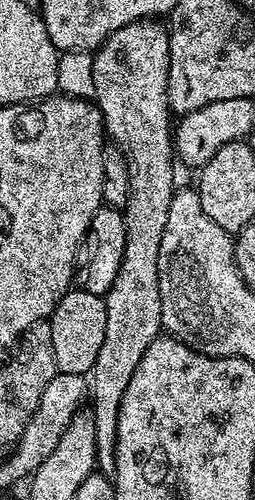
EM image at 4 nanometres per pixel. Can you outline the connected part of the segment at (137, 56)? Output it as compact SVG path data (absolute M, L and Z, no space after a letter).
M158 18L139 19L136 23L117 29L94 52L93 59L93 96L94 102L103 114L103 125L110 142L119 148L129 173L129 193L127 203L121 208L125 221L125 253L121 257L121 269L113 277L113 285L107 290L105 309L105 341L97 361L89 372L89 414L97 433L97 453L95 461L102 474L111 477L115 473L115 446L117 445L117 417L121 413L121 397L137 370L141 356L155 339L160 338L161 289L157 257L161 253L161 236L165 234L165 221L169 218L169 205L173 201L175 167L177 156L173 142L173 112L169 101L167 82L169 77L169 37L171 32L166 22Z

